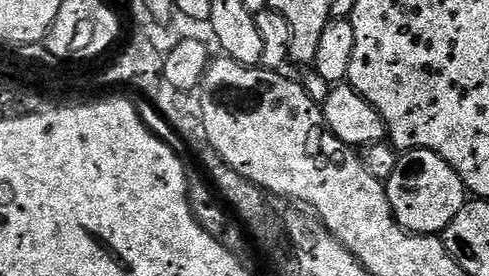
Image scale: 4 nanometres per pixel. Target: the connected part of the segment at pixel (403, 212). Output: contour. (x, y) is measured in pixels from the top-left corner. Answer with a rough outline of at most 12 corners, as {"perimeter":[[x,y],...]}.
{"perimeter":[[428,148],[385,182],[405,232],[441,234],[467,205],[457,170]]}

